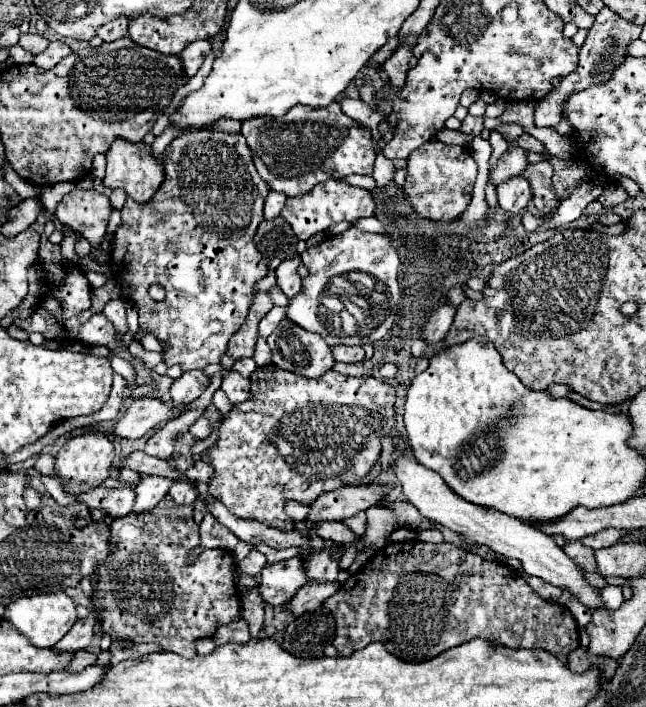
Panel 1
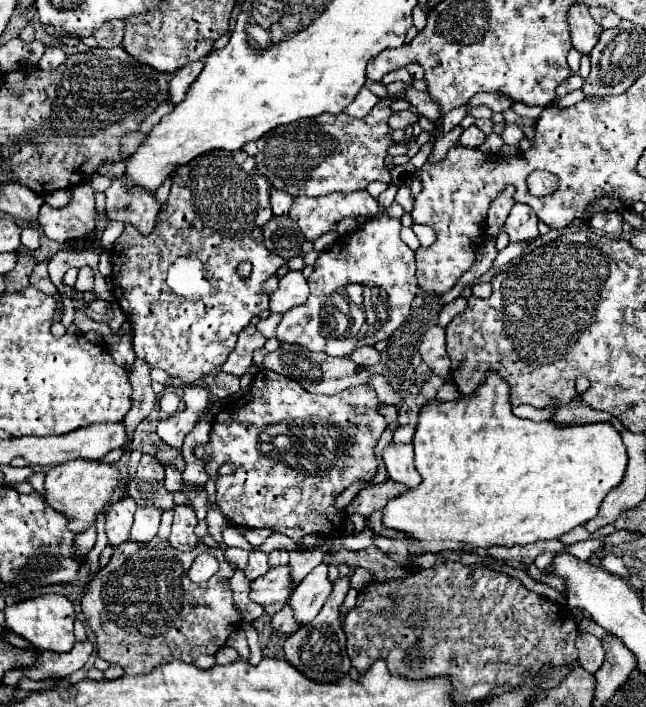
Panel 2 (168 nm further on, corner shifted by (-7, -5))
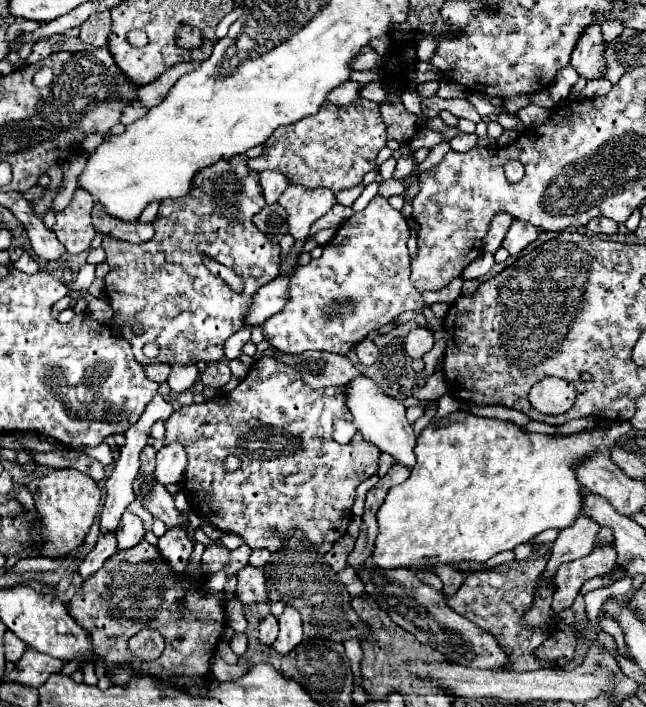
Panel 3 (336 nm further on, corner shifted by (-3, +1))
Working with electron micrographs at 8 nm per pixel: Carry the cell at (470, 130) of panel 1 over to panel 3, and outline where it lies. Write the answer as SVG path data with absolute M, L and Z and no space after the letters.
M458 134L450 140L450 148L452 150L458 150L458 152L466 152L470 150L472 146L476 146L478 142L478 136L476 134Z

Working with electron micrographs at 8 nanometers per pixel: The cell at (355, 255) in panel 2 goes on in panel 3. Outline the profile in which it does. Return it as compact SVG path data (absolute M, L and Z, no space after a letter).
M376 194L362 212L350 216L336 230L336 236L324 246L320 258L306 266L296 266L296 272L290 280L290 300L282 312L270 316L262 324L266 340L282 352L300 354L306 350L326 350L348 354L348 350L364 340L370 330L386 326L406 310L422 308L424 300L410 284L410 252L406 248L408 236L410 230L404 216L388 204L388 198Z

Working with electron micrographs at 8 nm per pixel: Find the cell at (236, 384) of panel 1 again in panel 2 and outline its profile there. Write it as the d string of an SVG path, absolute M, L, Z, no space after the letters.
M218 372L214 376L214 384L210 386L210 394L216 398L228 398L240 390L238 382L240 382L240 378L226 374L226 372Z

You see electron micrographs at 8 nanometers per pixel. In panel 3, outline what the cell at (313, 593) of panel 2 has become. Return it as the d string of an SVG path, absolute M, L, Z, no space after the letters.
M284 606L284 612L278 618L280 622L280 634L274 642L274 648L278 654L288 654L294 646L298 646L302 642L302 616L300 612L296 612L296 608L292 606Z

